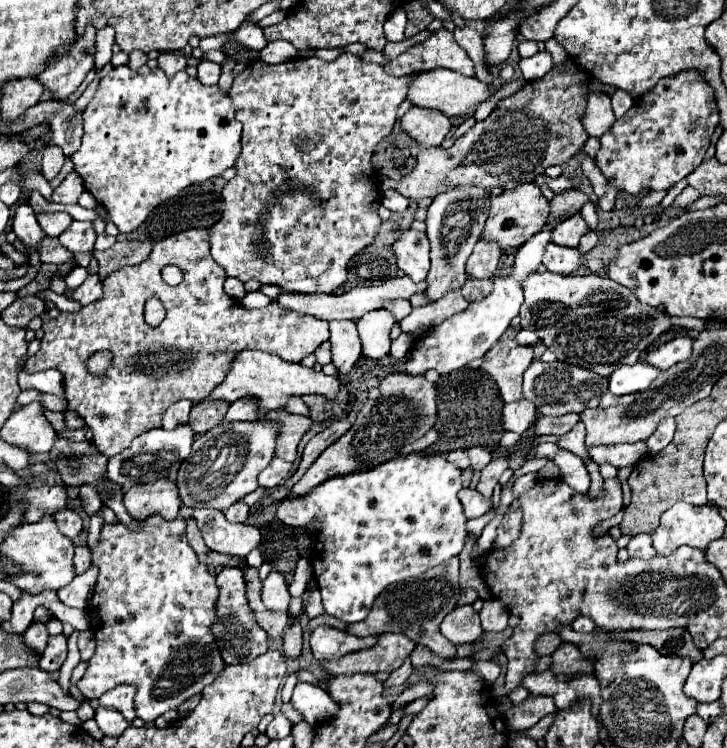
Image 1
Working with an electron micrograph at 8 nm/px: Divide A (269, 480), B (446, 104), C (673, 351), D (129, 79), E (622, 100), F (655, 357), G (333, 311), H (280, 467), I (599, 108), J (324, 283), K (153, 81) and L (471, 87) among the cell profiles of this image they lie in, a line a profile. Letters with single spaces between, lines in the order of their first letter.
A H
B L
C F
D K
E
G
I
J

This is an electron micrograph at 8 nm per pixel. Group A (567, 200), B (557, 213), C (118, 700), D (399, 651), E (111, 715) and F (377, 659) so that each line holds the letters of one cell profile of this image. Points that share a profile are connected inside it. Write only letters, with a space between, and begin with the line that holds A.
A B
C
D F
E

